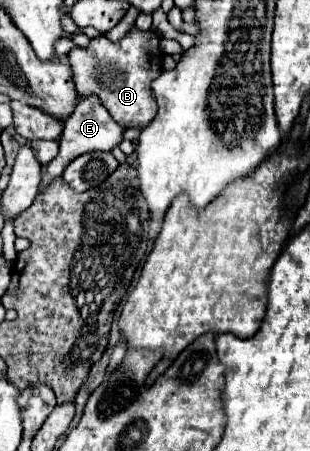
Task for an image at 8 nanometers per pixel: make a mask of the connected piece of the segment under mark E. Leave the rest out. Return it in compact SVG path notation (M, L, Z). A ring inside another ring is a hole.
M89 95L85 99L81 99L79 107L75 109L75 113L65 121L65 129L63 129L63 135L61 135L61 141L59 141L59 155L43 167L43 177L41 177L41 183L39 183L39 193L41 189L45 189L51 181L55 181L63 169L75 159L79 157L81 153L89 153L89 151L109 151L113 149L115 145L119 145L123 139L123 127L119 127L111 115L107 113L107 109L99 103L97 97Z

